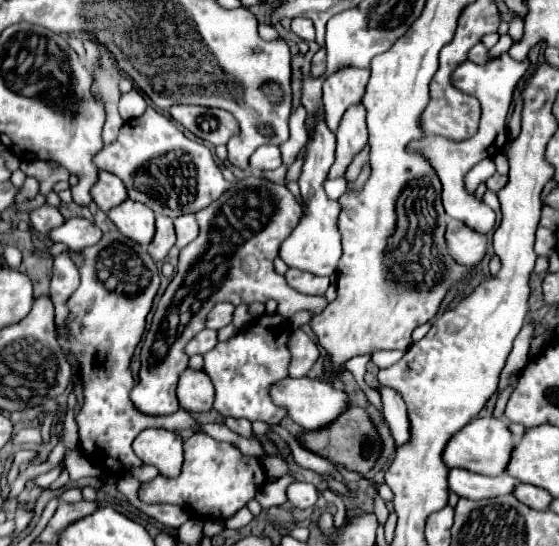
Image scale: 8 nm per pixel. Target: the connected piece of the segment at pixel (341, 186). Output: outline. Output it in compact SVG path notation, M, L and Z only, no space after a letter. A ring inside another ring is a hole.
M339 177L333 180L326 180L324 182L324 190L329 199L338 201L344 194L348 187L347 181L344 177ZM336 195L336 197L334 197Z

